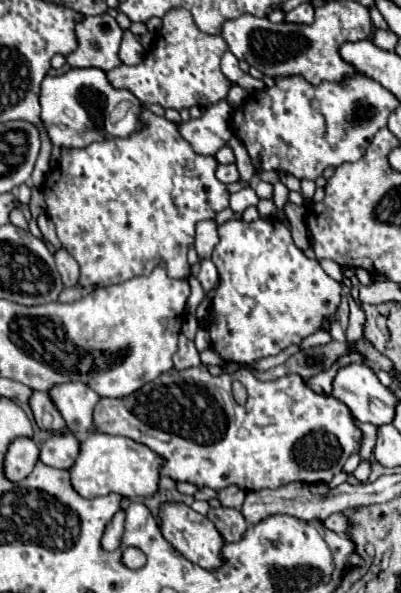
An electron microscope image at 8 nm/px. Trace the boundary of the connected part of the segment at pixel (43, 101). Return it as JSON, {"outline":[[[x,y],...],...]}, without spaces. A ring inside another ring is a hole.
{"outline":[[[72,68],[62,76],[46,76],[40,86],[40,120],[52,142],[50,164],[60,160],[62,150],[86,148],[92,142],[104,142],[110,138],[128,138],[130,134],[144,128],[140,114],[144,110],[142,102],[124,88],[114,88],[106,72],[100,68]],[[120,102],[130,102],[124,116],[114,116]]]}

